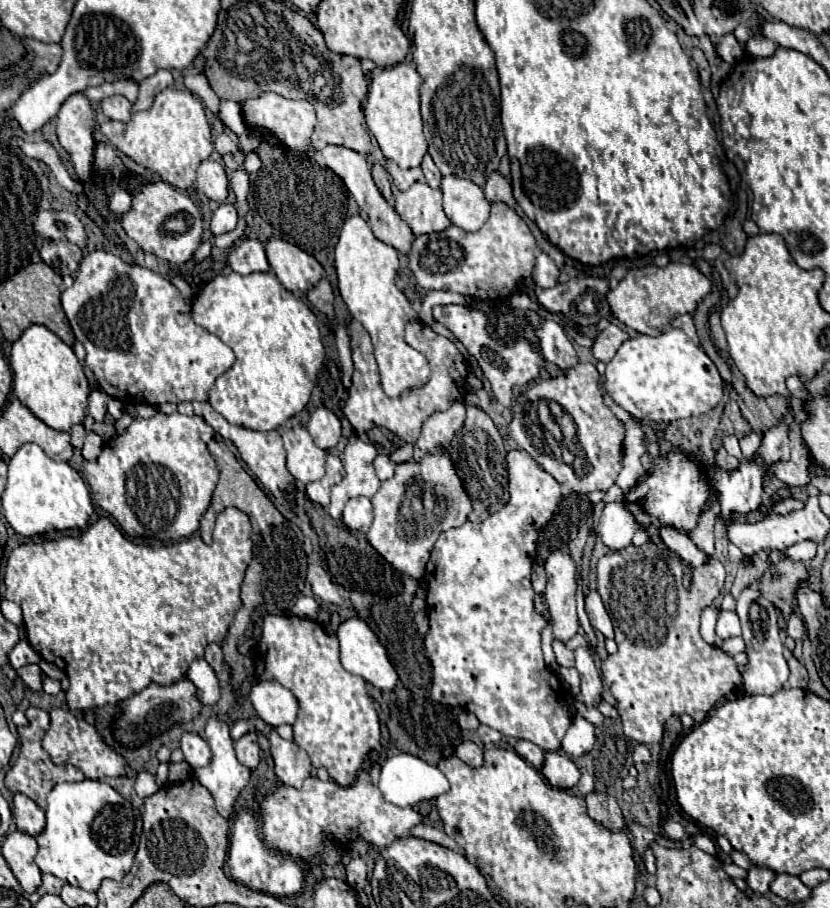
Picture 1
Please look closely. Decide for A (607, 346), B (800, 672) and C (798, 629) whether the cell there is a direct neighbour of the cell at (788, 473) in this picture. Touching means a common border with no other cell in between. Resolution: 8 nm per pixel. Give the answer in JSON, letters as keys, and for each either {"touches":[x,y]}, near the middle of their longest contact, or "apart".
{"A":"apart","B":"apart","C":"apart"}

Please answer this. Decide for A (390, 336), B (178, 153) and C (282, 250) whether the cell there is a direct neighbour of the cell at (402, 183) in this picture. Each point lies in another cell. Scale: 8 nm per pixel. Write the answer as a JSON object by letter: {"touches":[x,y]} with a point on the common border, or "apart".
{"A":"apart","B":"apart","C":"apart"}

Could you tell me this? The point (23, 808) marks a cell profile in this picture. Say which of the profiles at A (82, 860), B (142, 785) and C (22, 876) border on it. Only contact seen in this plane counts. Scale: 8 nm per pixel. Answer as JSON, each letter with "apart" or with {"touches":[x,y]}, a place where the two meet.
{"A":{"touches":[45,823]},"B":"apart","C":{"touches":[26,833]}}

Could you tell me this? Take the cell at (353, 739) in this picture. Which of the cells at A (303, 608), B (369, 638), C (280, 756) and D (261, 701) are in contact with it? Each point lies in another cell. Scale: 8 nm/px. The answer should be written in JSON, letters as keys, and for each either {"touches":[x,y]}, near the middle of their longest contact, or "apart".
{"A":{"touches":[302,616]},"B":{"touches":[342,663]},"C":{"touches":[305,751]},"D":{"touches":[288,690]}}

